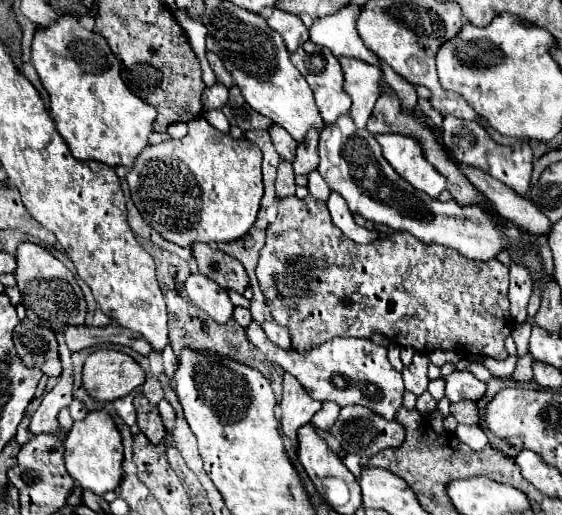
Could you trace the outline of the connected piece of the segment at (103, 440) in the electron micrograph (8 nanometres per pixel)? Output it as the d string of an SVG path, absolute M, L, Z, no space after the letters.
M93 410L87 414L87 420L73 424L71 432L65 438L65 468L79 488L91 490L97 496L115 490L123 476L121 462L123 462L121 436L113 418L105 410Z

